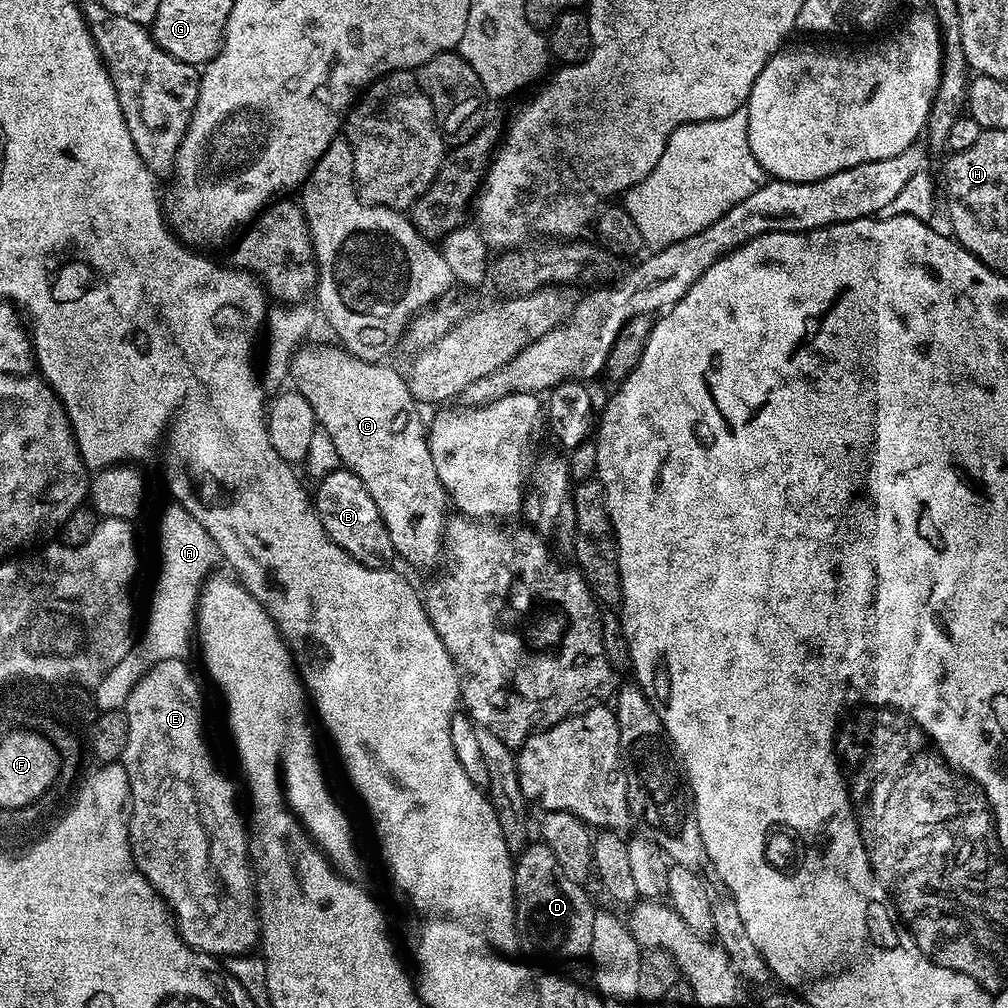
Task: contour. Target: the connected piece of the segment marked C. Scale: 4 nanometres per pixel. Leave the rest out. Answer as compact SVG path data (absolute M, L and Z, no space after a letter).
M343 346L306 347L298 347L291 358L290 380L292 378L296 383L293 384L295 391L310 402L319 431L330 434L341 465L362 478L362 486L370 490L370 498L374 498L378 514L382 514L382 522L386 522L393 553L416 568L435 569L442 560L444 528L450 519L450 497L444 488L442 473L434 466L428 445L430 436L424 433L421 409L408 389L407 379L401 373L399 376L394 369L387 368L387 363L369 362L351 356Z

